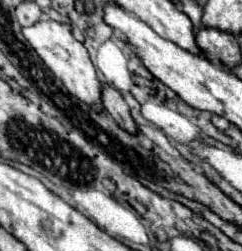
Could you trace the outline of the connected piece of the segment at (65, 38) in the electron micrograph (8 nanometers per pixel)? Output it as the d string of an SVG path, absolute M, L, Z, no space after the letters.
M43 16L37 24L23 28L23 36L33 46L33 50L39 54L39 58L45 62L45 66L53 72L53 76L57 76L63 82L65 90L71 96L75 96L77 100L81 100L83 104L87 104L95 112L103 112L101 82L97 80L95 66L91 64L91 58L89 58L85 46L73 38L71 28L67 24L59 24L55 20L49 20L47 16Z

